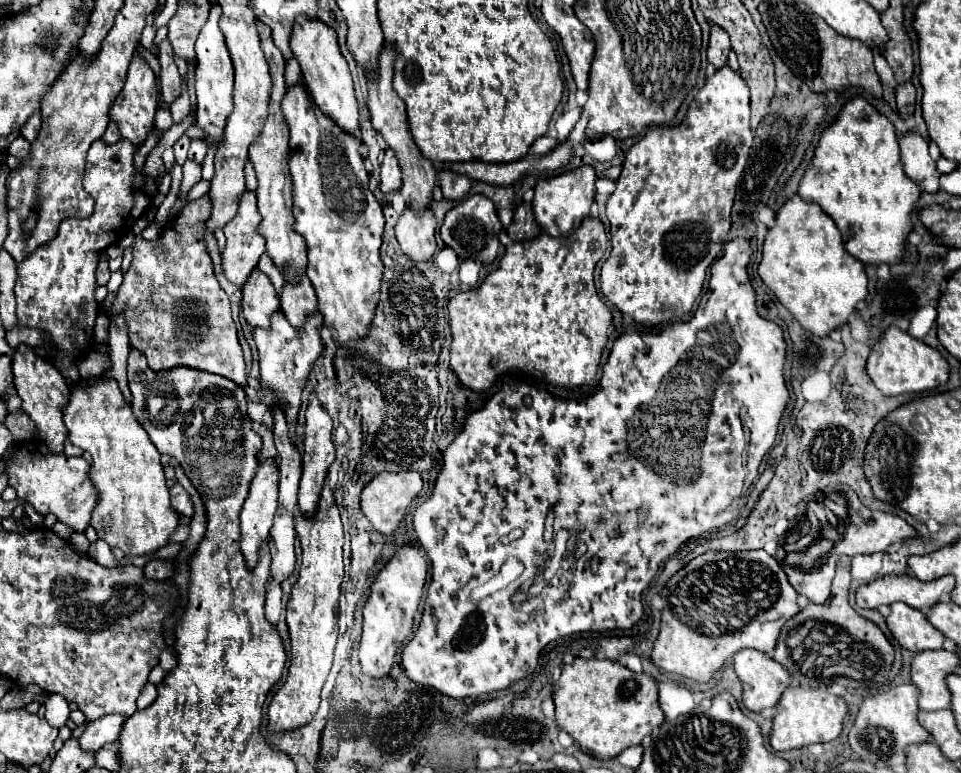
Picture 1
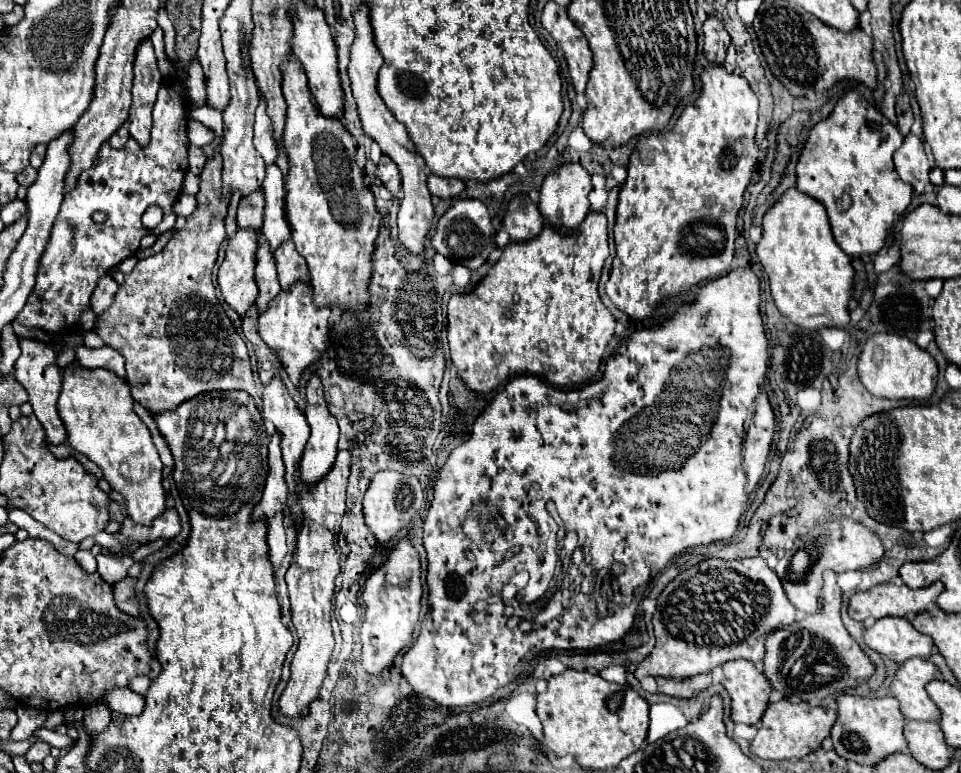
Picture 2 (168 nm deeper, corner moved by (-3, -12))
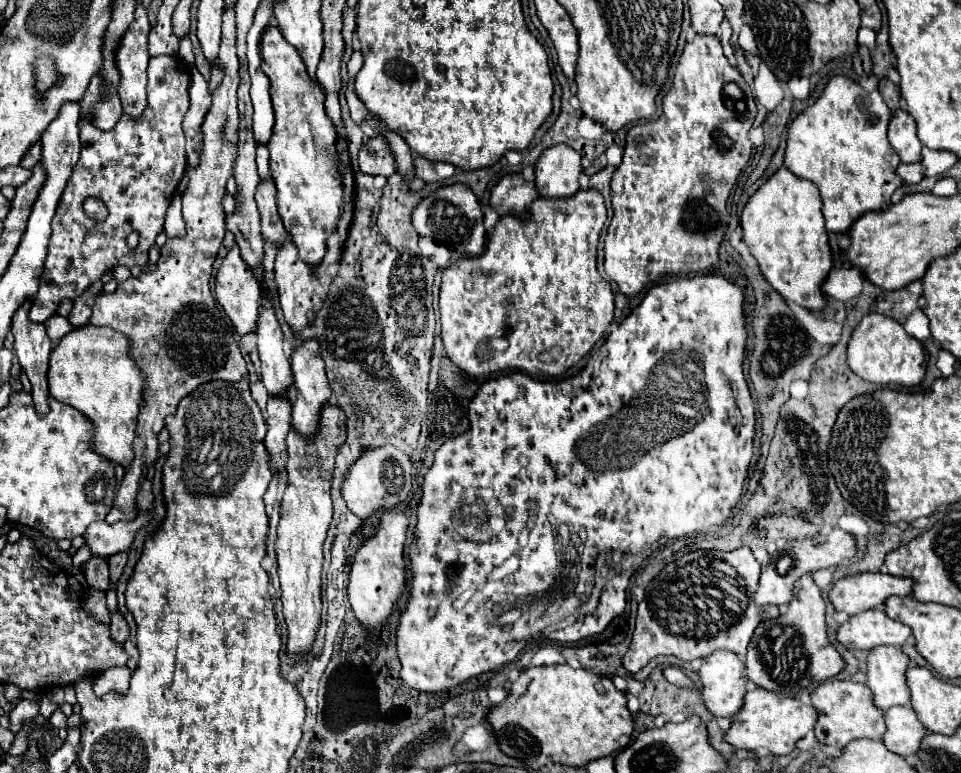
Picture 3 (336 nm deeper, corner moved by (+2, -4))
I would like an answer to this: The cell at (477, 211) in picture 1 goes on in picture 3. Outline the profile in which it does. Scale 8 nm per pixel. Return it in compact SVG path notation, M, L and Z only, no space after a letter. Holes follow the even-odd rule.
M463 184L439 188L423 198L413 210L413 226L421 236L429 236L437 244L447 246L451 252L459 252L463 256L479 256L485 246L485 226L479 200Z

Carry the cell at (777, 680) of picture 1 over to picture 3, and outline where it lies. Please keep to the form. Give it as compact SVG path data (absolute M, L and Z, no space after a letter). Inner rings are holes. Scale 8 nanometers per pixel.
M715 650L711 656L703 658L703 666L699 670L701 676L701 694L705 700L705 706L715 714L715 716L735 716L739 708L743 708L743 696L747 694L747 672L745 672L745 662L739 660L733 652L727 650Z

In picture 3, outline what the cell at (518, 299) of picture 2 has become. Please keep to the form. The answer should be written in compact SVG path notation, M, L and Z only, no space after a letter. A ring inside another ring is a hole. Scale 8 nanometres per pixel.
M589 188L567 200L539 198L531 206L531 216L521 220L501 216L489 238L487 250L475 258L453 262L441 282L441 338L449 360L473 378L491 376L507 368L529 372L529 376L561 376L581 362L603 338L613 322L613 294L595 266L597 242L607 220L603 196Z

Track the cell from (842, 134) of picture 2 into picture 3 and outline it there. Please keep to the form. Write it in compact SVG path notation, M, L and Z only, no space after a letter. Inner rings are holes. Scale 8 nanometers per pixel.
M833 76L817 102L789 126L785 166L795 176L817 184L829 232L847 234L861 214L881 210L891 194L903 186L895 172L899 156L887 140L889 118L891 110L879 90L865 92L851 78Z

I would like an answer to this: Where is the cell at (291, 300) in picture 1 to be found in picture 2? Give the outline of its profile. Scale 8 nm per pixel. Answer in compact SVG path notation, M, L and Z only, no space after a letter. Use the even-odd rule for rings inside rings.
M292 240L282 242L280 248L274 252L276 268L278 268L278 280L282 288L290 288L292 282L304 280L308 282L308 266L306 260L296 252Z

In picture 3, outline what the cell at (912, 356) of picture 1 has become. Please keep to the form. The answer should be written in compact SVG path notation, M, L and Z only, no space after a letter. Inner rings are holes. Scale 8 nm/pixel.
M867 314L857 324L847 346L847 364L863 380L873 384L917 386L925 376L925 348L909 336L899 322L881 314Z

